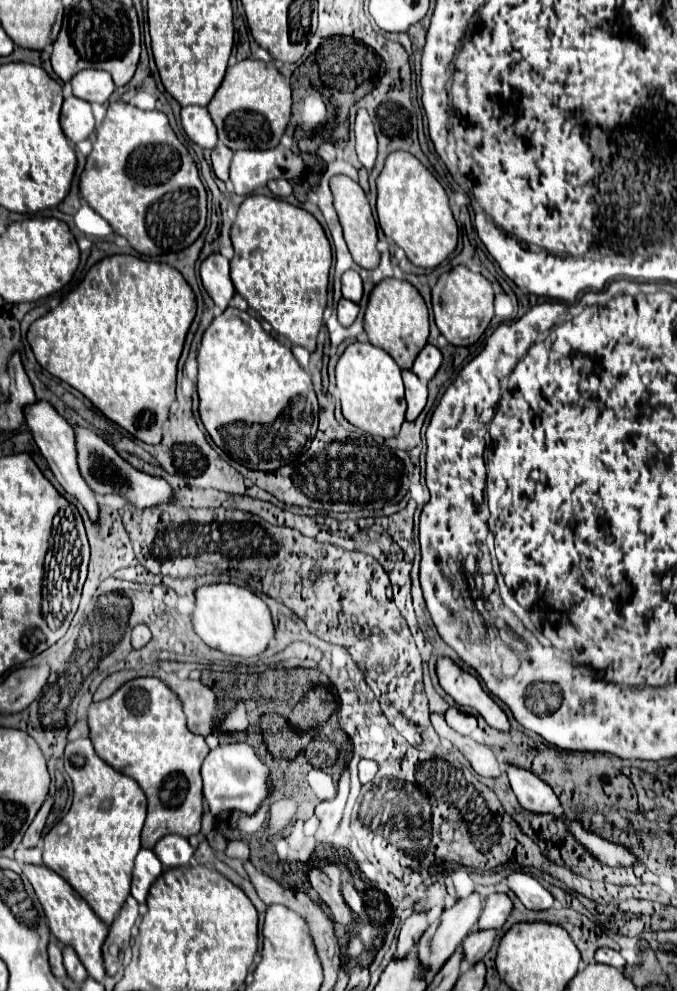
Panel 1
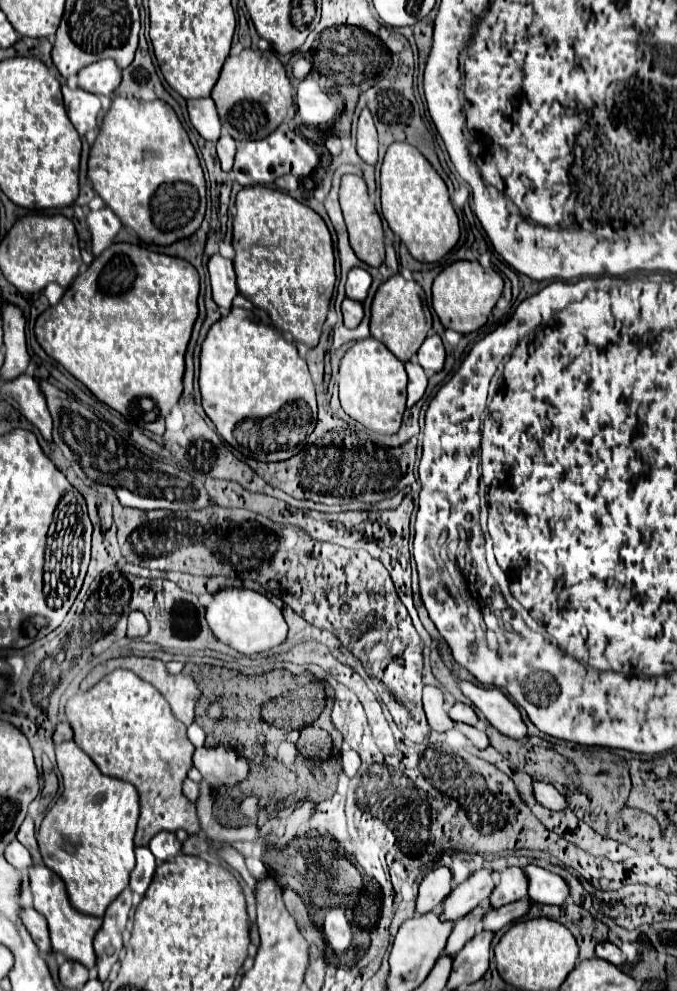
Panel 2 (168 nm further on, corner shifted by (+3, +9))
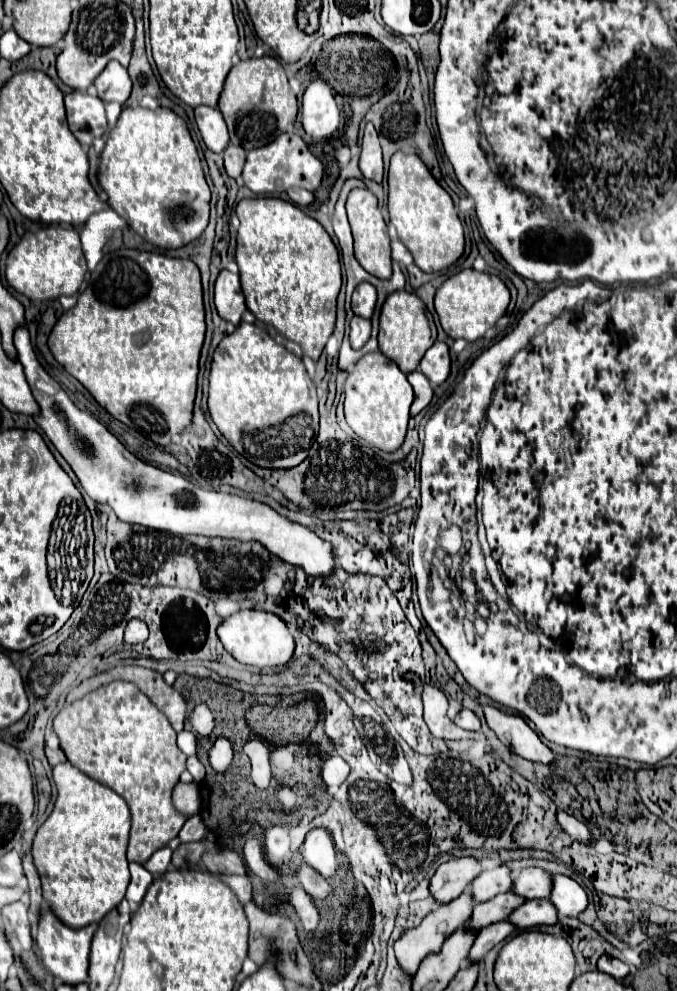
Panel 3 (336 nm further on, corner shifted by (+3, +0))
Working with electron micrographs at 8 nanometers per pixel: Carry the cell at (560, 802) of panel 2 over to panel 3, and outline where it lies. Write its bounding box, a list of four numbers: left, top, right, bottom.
[556,810,592,844]

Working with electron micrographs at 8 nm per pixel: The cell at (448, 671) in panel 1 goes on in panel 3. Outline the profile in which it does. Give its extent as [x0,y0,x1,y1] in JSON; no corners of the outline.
[482,704,554,764]

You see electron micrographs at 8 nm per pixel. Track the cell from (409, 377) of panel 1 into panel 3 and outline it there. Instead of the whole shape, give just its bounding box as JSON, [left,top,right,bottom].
[408,370,432,416]

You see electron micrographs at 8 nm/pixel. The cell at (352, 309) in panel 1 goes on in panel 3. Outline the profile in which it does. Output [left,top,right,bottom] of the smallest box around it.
[350,316,370,348]

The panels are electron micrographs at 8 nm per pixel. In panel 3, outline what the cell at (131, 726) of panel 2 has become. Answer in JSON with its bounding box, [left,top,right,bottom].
[54,682,190,864]

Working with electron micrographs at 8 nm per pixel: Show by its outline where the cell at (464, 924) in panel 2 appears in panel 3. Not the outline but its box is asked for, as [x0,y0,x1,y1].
[464,892,526,932]

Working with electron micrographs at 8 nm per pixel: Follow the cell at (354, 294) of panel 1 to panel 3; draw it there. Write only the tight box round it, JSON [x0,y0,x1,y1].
[352,282,376,318]

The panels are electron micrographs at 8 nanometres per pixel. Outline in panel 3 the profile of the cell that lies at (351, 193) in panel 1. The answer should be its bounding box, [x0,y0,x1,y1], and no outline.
[346,188,392,278]

